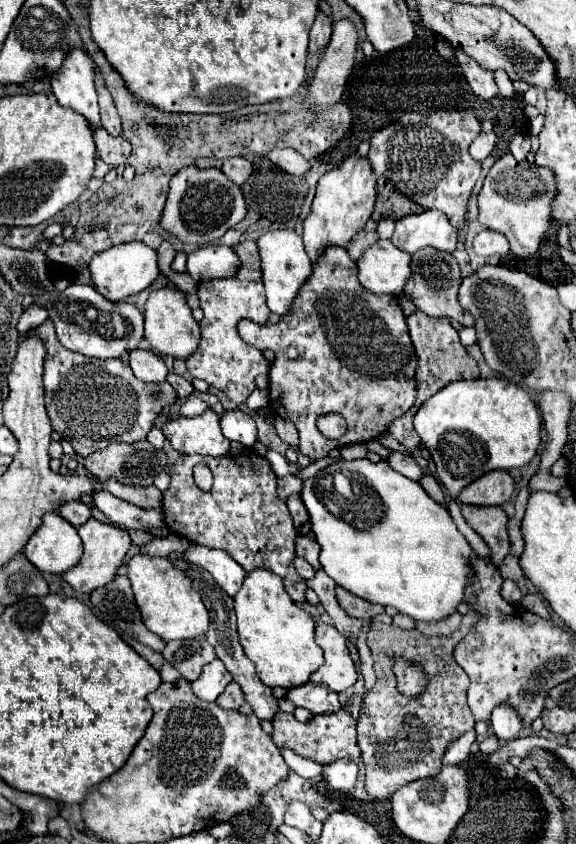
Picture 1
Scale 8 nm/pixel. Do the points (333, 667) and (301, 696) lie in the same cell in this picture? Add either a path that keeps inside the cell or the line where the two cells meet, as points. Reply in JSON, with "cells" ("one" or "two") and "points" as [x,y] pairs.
{"cells":"two","points":[[309,682],[326,685],[328,689],[331,689],[332,691],[334,691],[334,693],[338,694]]}

